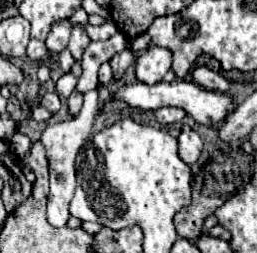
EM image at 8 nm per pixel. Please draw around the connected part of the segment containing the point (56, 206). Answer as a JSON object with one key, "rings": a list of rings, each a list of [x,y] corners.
{"rings":[[[91,90],[85,94],[85,102],[81,112],[67,120],[67,122],[57,122],[57,124],[49,124],[43,134],[41,134],[41,144],[45,146],[47,152],[47,160],[49,160],[49,176],[51,176],[51,194],[49,194],[49,224],[51,226],[65,226],[69,220],[69,202],[71,196],[75,194],[75,158],[77,152],[81,150],[81,146],[89,140],[91,136],[91,128],[93,128],[93,120],[97,116],[97,90]]]}

